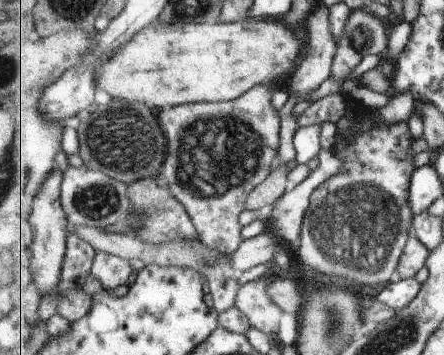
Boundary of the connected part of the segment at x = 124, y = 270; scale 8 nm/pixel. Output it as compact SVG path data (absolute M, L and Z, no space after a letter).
M101 251L97 252L91 274L106 289L131 286L136 275L128 260Z

